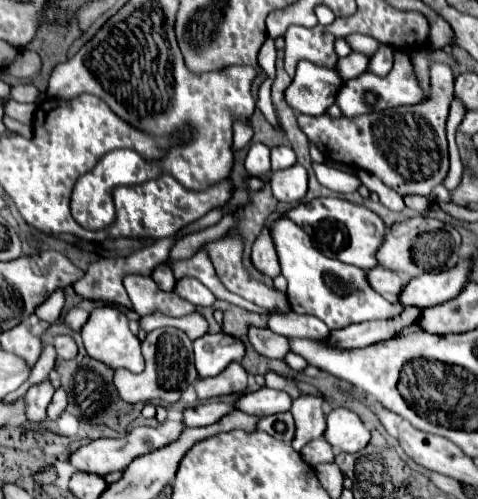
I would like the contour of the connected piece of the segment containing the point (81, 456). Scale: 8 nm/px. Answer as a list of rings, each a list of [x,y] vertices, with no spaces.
[[[163,422],[161,426],[157,428],[133,428],[129,434],[125,434],[123,438],[117,438],[117,440],[93,440],[85,446],[81,446],[79,450],[75,450],[69,458],[71,466],[75,470],[81,470],[81,472],[91,472],[91,474],[109,474],[109,472],[115,472],[115,470],[125,470],[137,456],[143,456],[143,454],[149,454],[153,450],[159,450],[171,442],[175,442],[179,438],[179,434],[183,432],[183,422]]]

